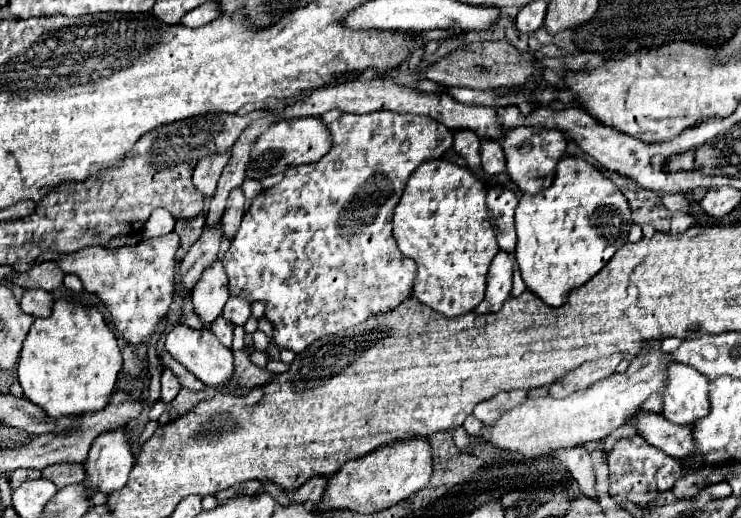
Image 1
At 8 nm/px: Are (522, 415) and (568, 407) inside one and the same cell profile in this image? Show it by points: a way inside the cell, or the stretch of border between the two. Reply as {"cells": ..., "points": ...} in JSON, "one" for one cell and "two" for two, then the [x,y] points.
{"cells":"one","points":[[545,413]]}

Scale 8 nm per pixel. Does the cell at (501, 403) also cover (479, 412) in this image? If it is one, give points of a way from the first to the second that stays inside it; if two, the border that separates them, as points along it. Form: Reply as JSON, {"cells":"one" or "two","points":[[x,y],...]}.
{"cells":"one","points":[[490,405]]}

